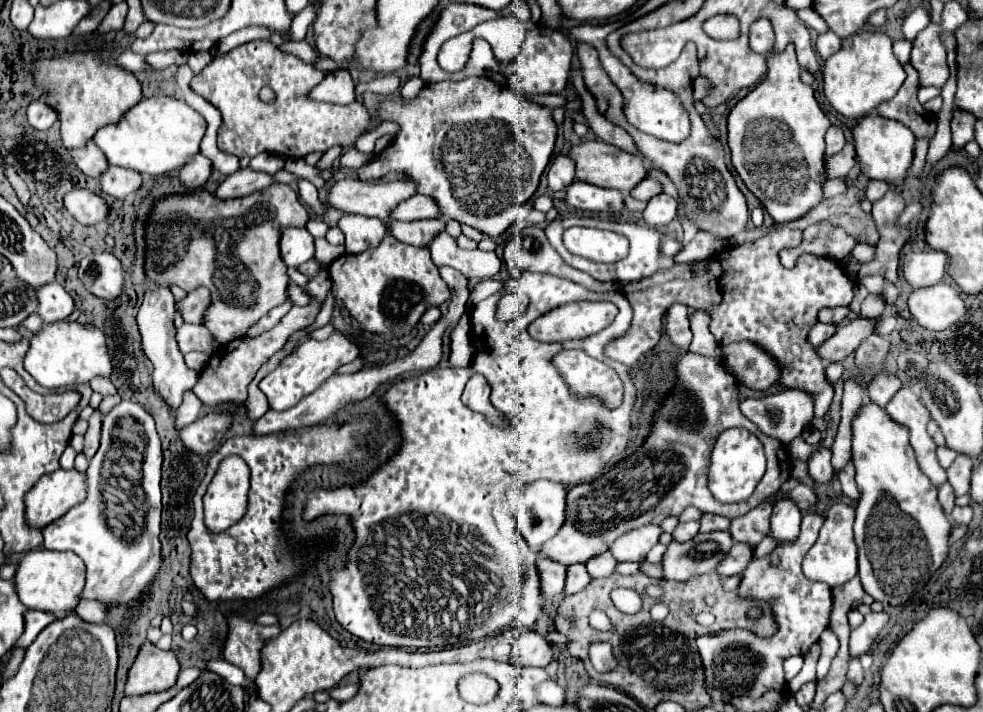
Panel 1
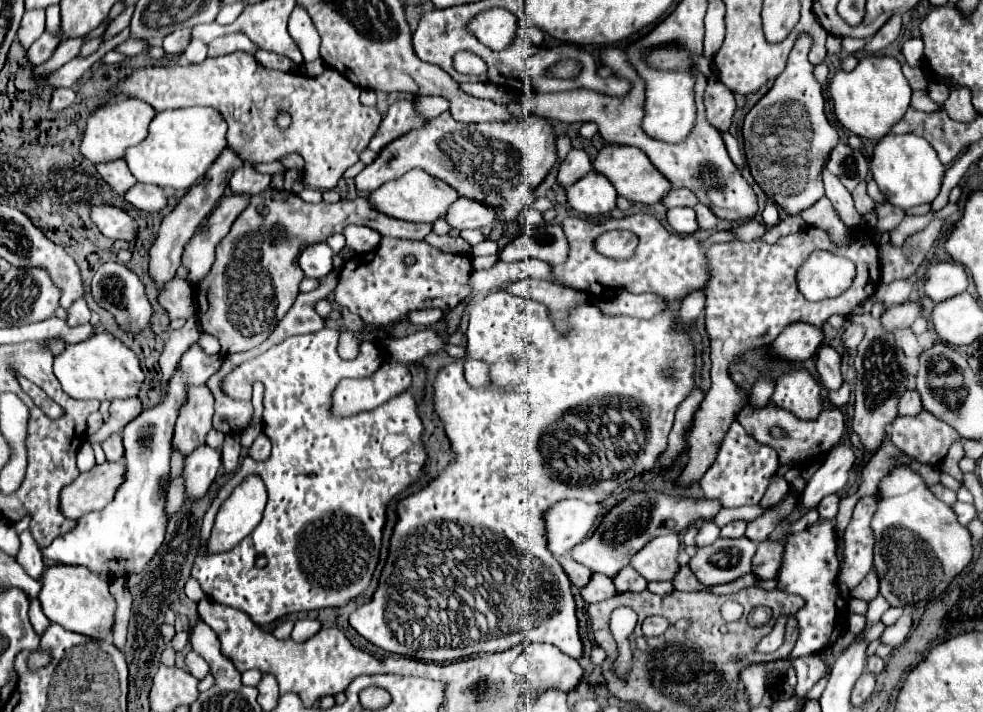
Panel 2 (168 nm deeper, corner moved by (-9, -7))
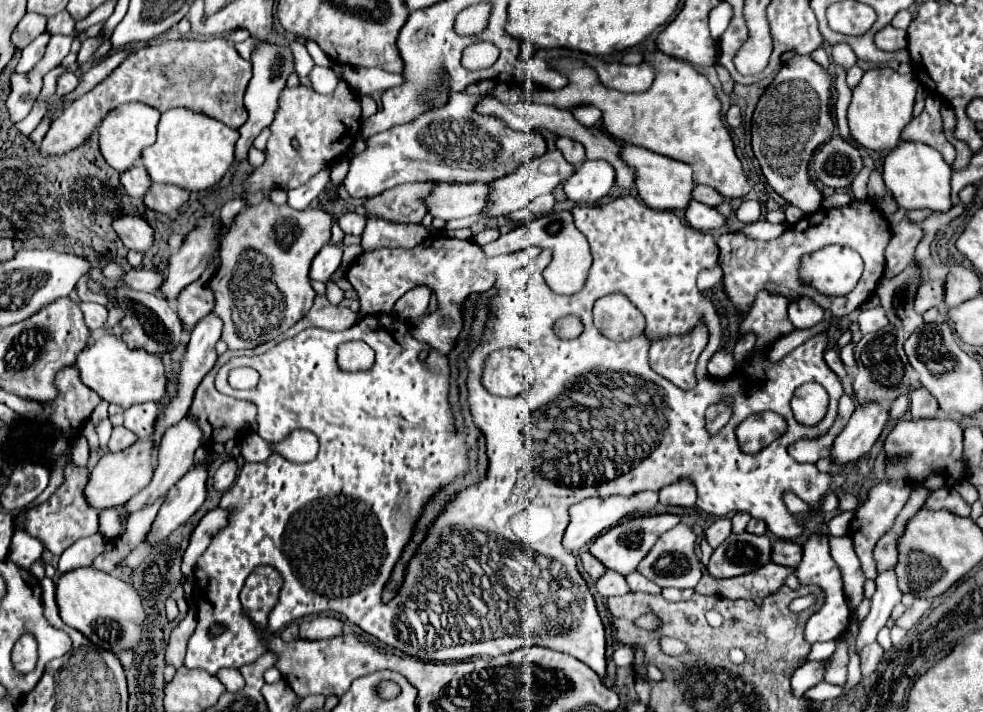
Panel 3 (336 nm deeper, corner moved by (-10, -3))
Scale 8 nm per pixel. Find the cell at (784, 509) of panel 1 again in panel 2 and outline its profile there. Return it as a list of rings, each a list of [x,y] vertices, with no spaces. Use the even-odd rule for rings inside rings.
[[[846,445],[832,447],[826,461],[820,465],[820,469],[808,481],[800,501],[796,503],[796,509],[802,513],[812,511],[826,495],[838,493],[848,483],[854,461],[856,461],[856,457],[854,457],[852,447],[846,447]]]

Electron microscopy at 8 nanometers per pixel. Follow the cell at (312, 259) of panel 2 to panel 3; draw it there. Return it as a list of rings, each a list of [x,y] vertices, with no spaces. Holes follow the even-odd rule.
[[[325,245],[317,257],[313,259],[311,263],[311,273],[309,277],[315,279],[315,281],[323,281],[327,283],[329,277],[337,271],[337,267],[341,265],[341,257],[343,257],[343,249],[337,247],[337,245]]]

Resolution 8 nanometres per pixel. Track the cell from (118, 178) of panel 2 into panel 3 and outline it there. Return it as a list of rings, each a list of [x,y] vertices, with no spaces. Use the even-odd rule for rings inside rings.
[[[141,161],[135,163],[135,167],[131,167],[127,173],[121,173],[121,183],[131,197],[139,197],[139,199],[143,199],[151,187],[151,179]]]

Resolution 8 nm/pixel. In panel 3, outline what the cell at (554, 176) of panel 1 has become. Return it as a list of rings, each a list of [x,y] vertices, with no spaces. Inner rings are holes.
[[[557,137],[555,139],[555,145],[557,149],[563,153],[563,157],[567,161],[571,161],[573,165],[579,165],[583,159],[585,159],[585,149],[579,141],[575,139],[569,139],[569,137]]]

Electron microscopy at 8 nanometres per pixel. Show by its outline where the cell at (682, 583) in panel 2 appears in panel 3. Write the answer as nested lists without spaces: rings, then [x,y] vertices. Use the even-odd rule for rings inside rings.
[[[771,563],[771,565],[763,565],[763,569],[757,569],[755,573],[745,573],[727,581],[719,581],[711,575],[705,575],[695,587],[695,591],[703,595],[719,593],[727,599],[749,599],[761,603],[765,597],[777,593],[791,573],[795,573],[793,567]]]

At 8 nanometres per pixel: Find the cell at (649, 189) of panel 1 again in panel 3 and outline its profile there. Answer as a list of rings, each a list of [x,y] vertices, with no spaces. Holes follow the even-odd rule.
[[[697,185],[695,193],[693,193],[693,199],[701,201],[701,203],[707,203],[707,205],[713,205],[713,207],[717,207],[725,201],[725,197],[721,193],[717,193],[715,189],[711,189],[707,185]]]

